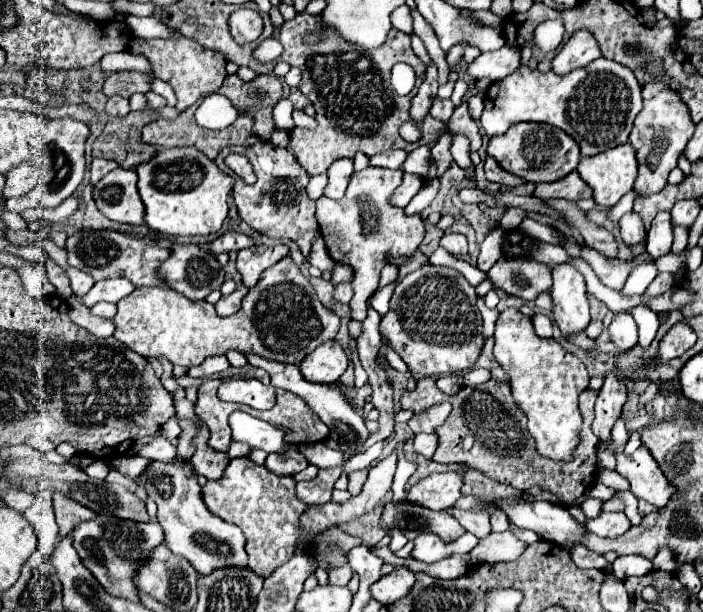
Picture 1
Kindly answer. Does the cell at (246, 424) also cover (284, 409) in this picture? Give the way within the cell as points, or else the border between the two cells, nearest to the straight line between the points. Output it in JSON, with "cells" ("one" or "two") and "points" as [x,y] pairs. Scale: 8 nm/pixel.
{"cells":"two","points":[[241,406],[246,412],[249,412],[251,415],[254,415],[255,417],[258,417],[263,421],[267,421],[267,423],[273,425]]}

